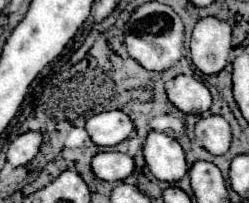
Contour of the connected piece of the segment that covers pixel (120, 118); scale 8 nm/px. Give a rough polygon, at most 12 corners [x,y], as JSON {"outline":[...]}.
{"outline":[[121,110],[87,120],[97,146],[115,146],[133,132]]}

